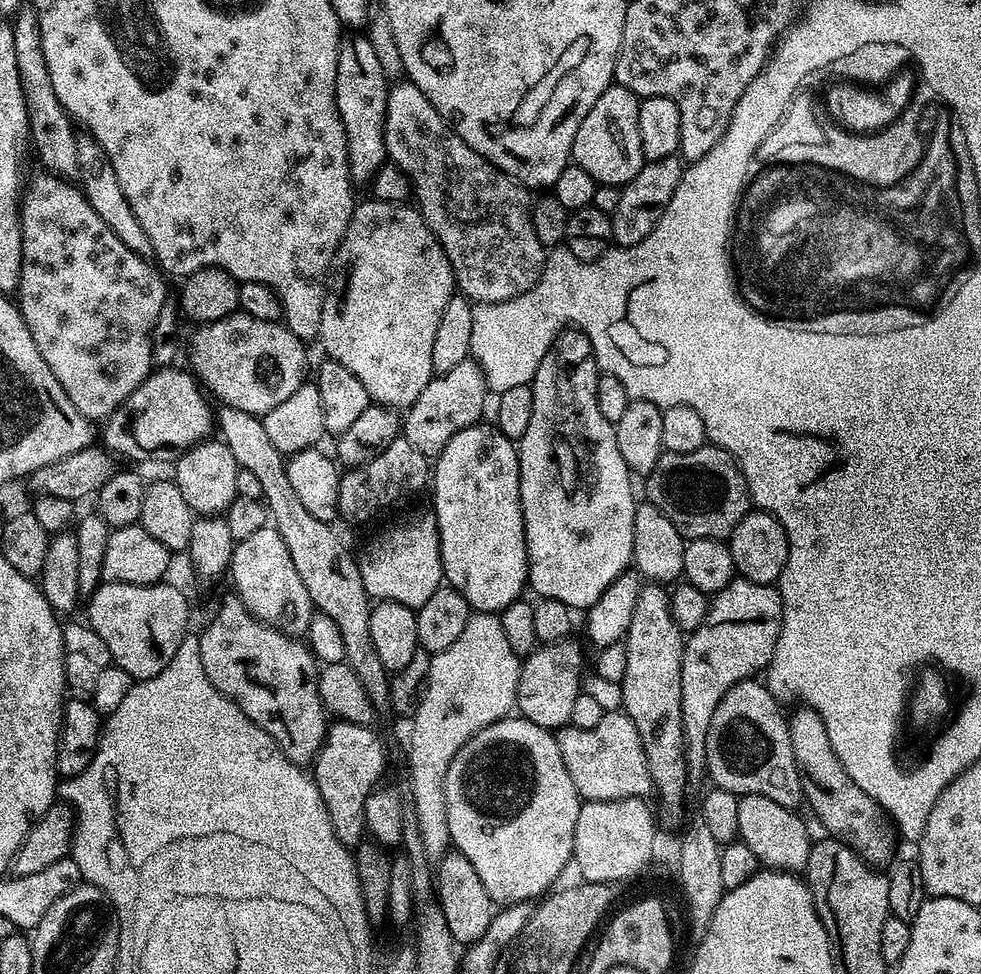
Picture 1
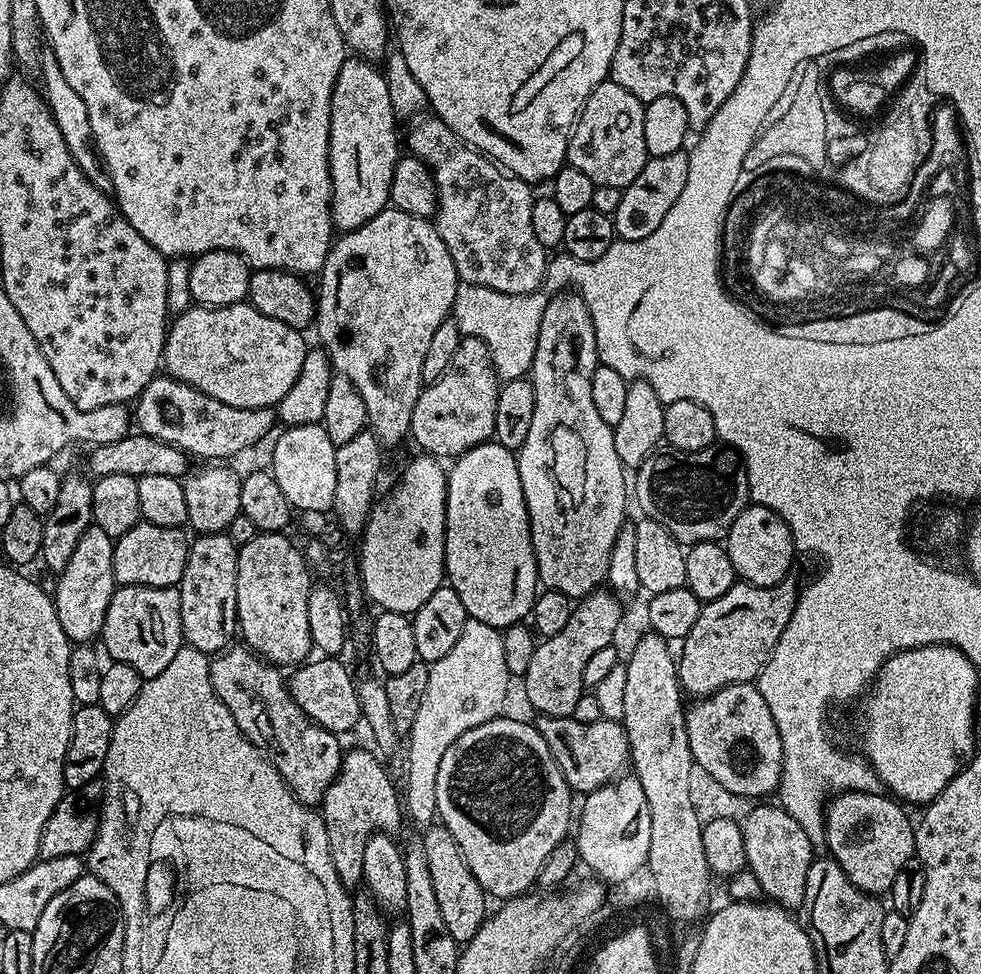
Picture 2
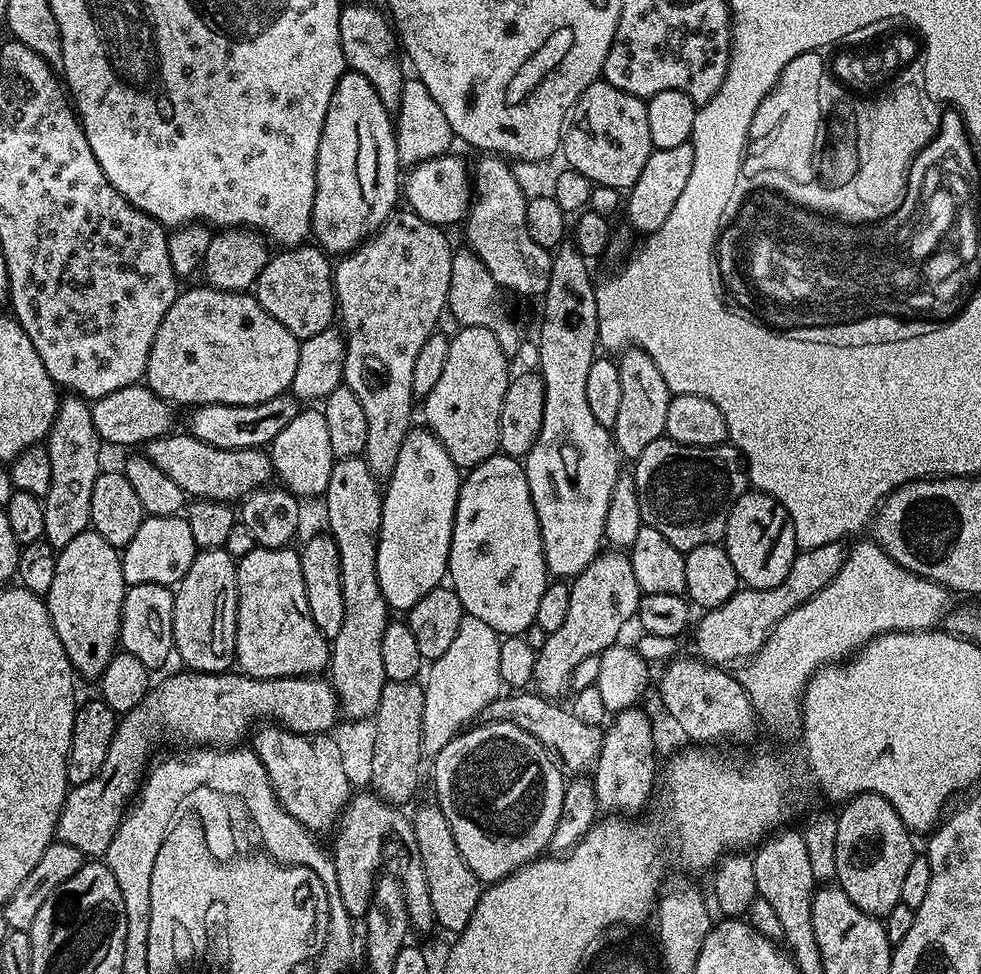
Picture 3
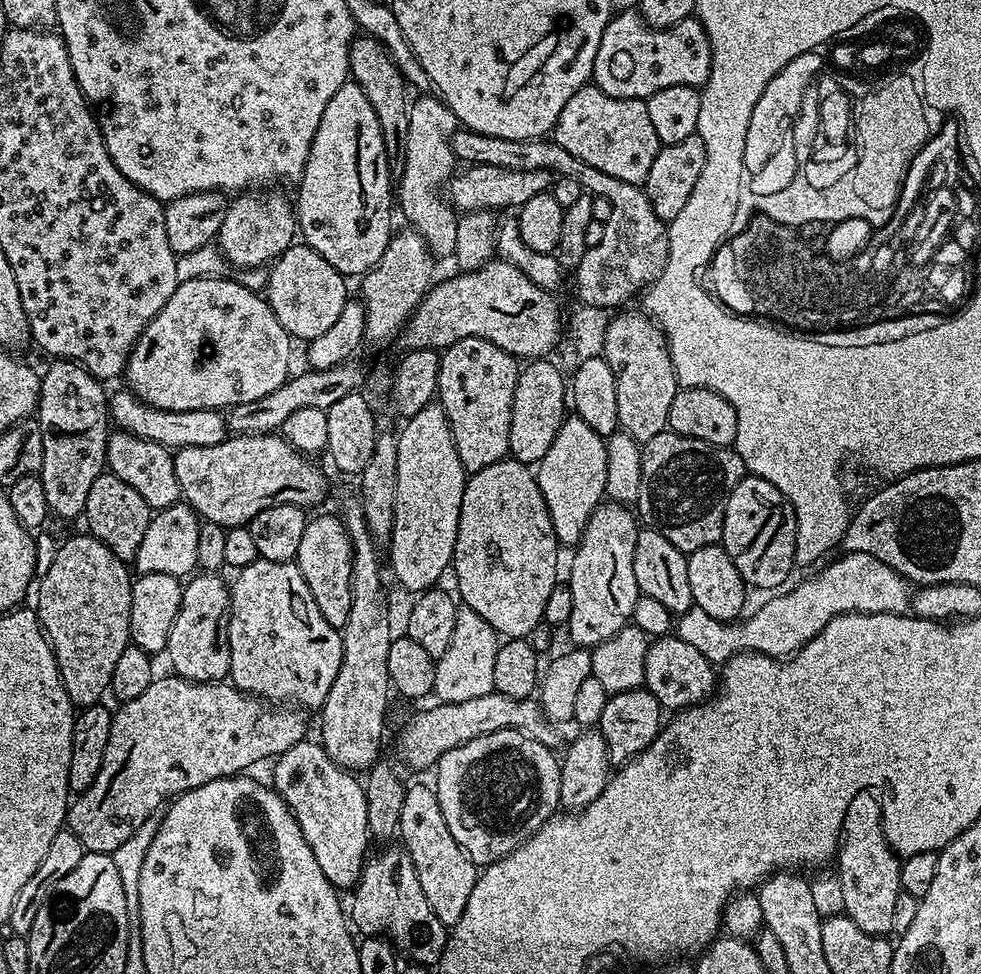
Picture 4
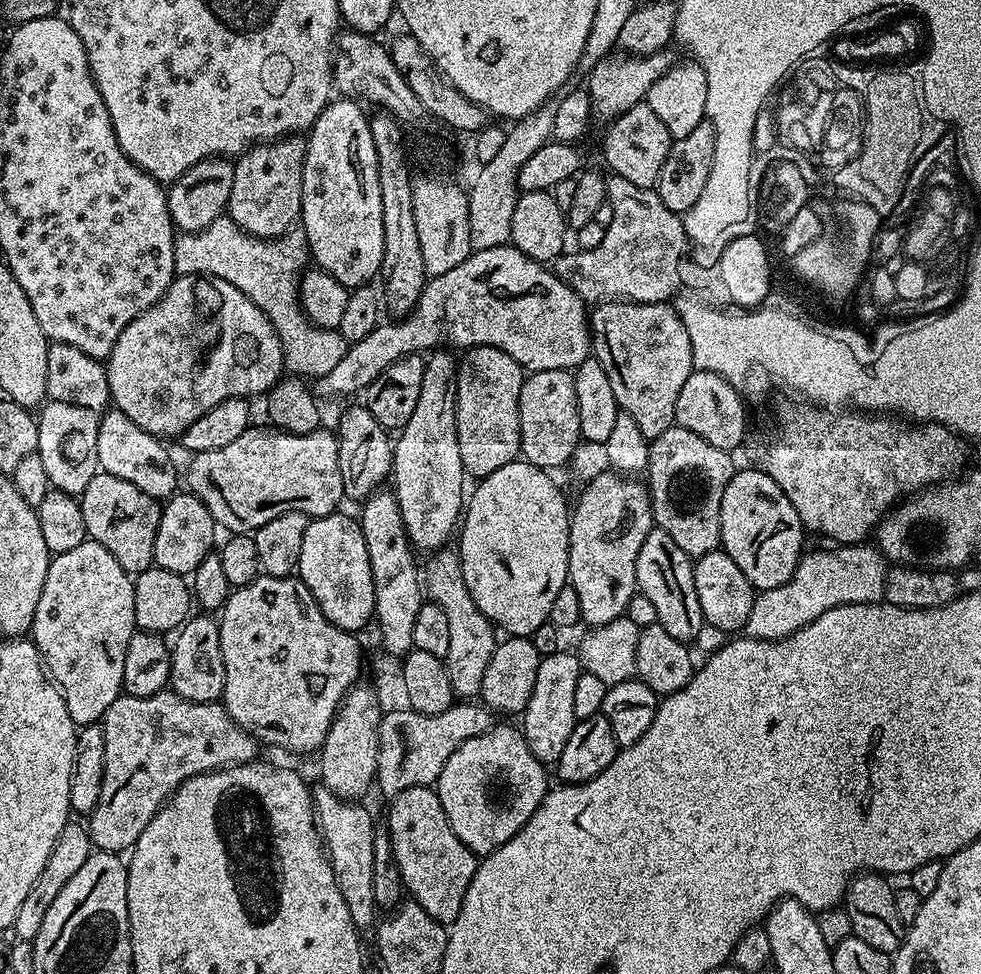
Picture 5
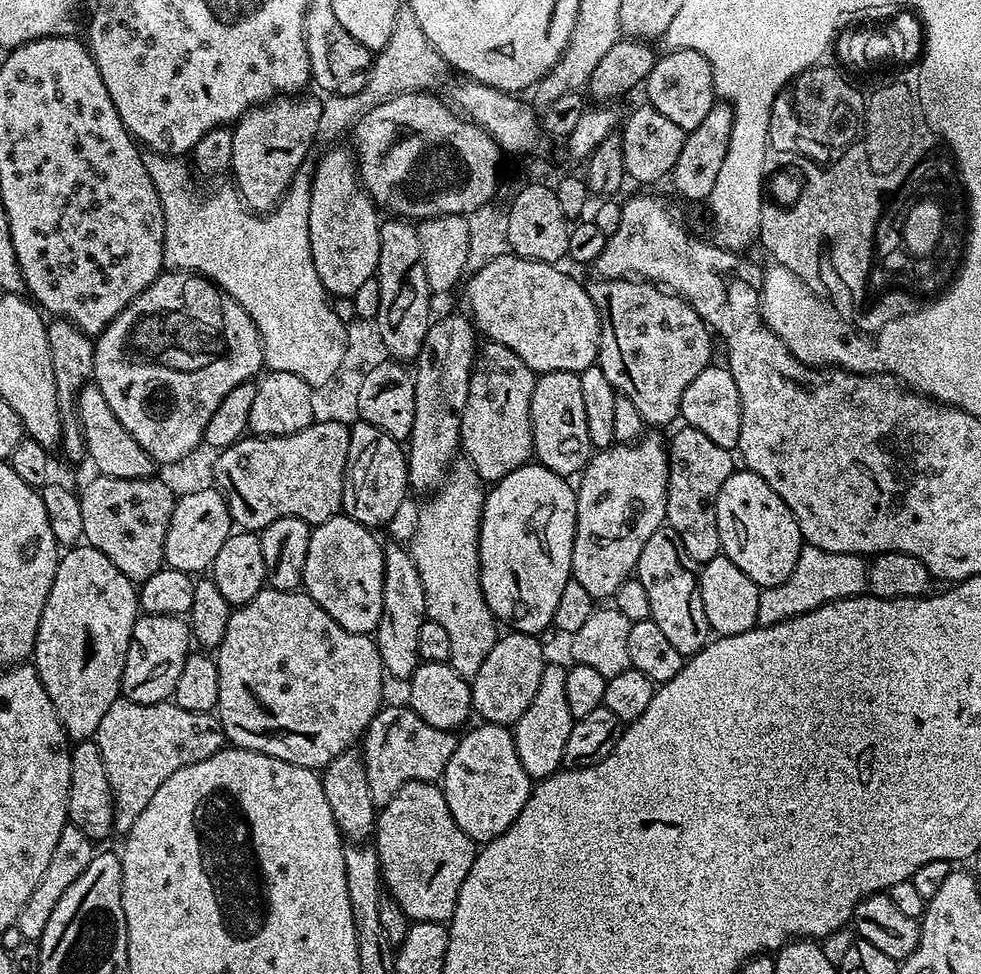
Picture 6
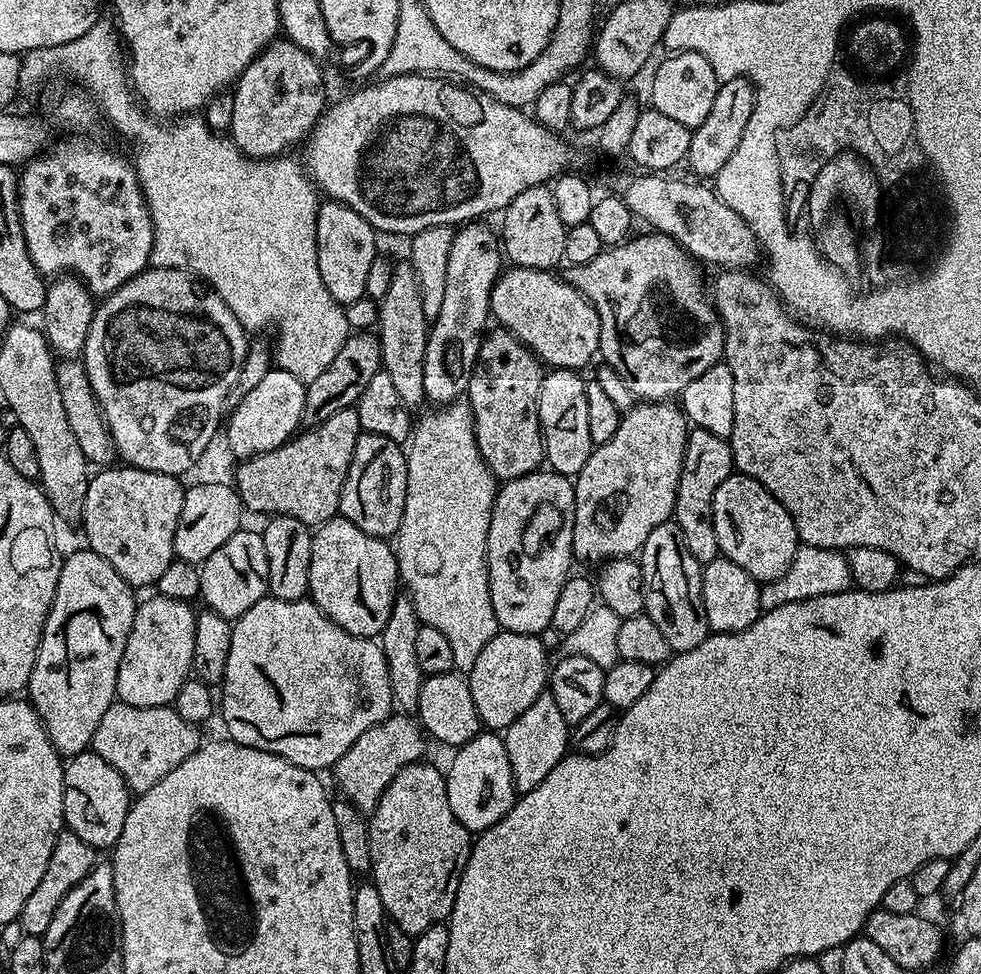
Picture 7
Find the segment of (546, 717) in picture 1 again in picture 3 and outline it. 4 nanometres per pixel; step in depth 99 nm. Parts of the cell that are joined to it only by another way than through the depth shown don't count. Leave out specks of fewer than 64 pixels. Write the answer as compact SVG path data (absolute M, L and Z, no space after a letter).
M604 550L595 556L571 581L570 607L562 627L543 637L544 645L539 645L534 662L535 691L549 698L560 698L569 691L574 666L585 658L599 656L612 644L621 639L620 631L636 614L640 604L641 591L634 578L631 559L620 550Z

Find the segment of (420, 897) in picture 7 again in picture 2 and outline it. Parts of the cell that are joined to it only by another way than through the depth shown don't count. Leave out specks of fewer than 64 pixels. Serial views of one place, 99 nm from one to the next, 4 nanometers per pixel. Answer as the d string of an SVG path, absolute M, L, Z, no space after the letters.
M432 822L428 829L422 833L426 862L430 865L430 878L434 881L434 890L438 897L438 907L442 909L442 919L450 930L450 935L456 943L463 946L468 943L482 926L482 922L489 915L489 897L484 887L474 878L458 842L454 842L454 834L446 830L446 826L439 822Z

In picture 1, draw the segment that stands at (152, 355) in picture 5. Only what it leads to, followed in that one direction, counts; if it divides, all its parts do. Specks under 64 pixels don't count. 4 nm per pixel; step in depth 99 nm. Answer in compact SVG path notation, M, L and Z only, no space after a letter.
M237 310L231 316L201 324L195 330L197 332L192 336L191 367L200 382L210 392L212 390L211 395L216 395L229 408L246 410L250 414L263 417L265 412L286 402L286 398L290 398L290 394L294 394L298 386L306 383L307 376L304 375L308 372L308 352L304 349L307 348L305 341L298 339L283 323L254 318Z

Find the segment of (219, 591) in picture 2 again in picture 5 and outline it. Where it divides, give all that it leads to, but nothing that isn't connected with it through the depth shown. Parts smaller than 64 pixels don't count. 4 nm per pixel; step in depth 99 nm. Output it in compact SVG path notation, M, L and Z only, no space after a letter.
M193 615L184 621L175 633L176 641L170 644L172 653L172 669L168 679L171 691L177 692L190 702L206 702L215 704L223 697L226 686L226 666L222 662L222 646L220 645L220 625L211 615Z

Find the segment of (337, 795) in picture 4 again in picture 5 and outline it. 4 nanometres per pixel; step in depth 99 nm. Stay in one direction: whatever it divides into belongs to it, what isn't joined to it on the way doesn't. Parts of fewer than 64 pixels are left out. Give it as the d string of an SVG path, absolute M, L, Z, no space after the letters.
M320 786L313 791L312 806L316 810L316 826L320 829L328 853L328 861L334 870L334 882L342 890L342 899L350 910L350 918L358 930L371 929L378 920L378 909L374 902L374 834L377 825L363 808L363 803L338 798L331 790Z

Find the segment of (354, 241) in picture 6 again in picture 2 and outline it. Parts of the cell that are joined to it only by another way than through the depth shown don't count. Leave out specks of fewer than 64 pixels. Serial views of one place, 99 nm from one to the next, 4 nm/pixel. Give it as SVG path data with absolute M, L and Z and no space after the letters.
M363 58L345 59L342 70L334 82L330 102L330 142L328 165L332 183L332 226L341 233L352 232L358 226L370 222L374 214L389 207L390 182L394 178L394 166L402 148L396 145L398 119L391 109L390 93L383 71L373 61Z

